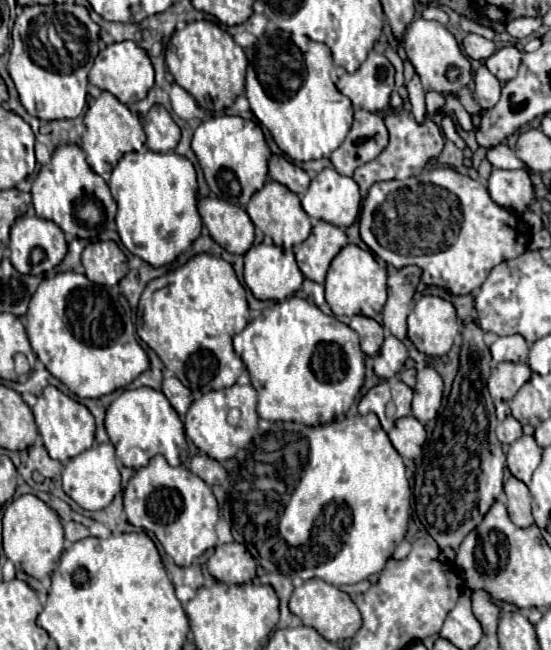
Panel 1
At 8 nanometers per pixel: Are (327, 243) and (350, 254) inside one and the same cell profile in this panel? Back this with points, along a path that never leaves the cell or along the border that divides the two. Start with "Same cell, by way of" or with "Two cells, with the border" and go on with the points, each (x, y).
Two cells, with the border (324, 285), (330, 264), (337, 256), (337, 253), (345, 245), (348, 245), (348, 242)

